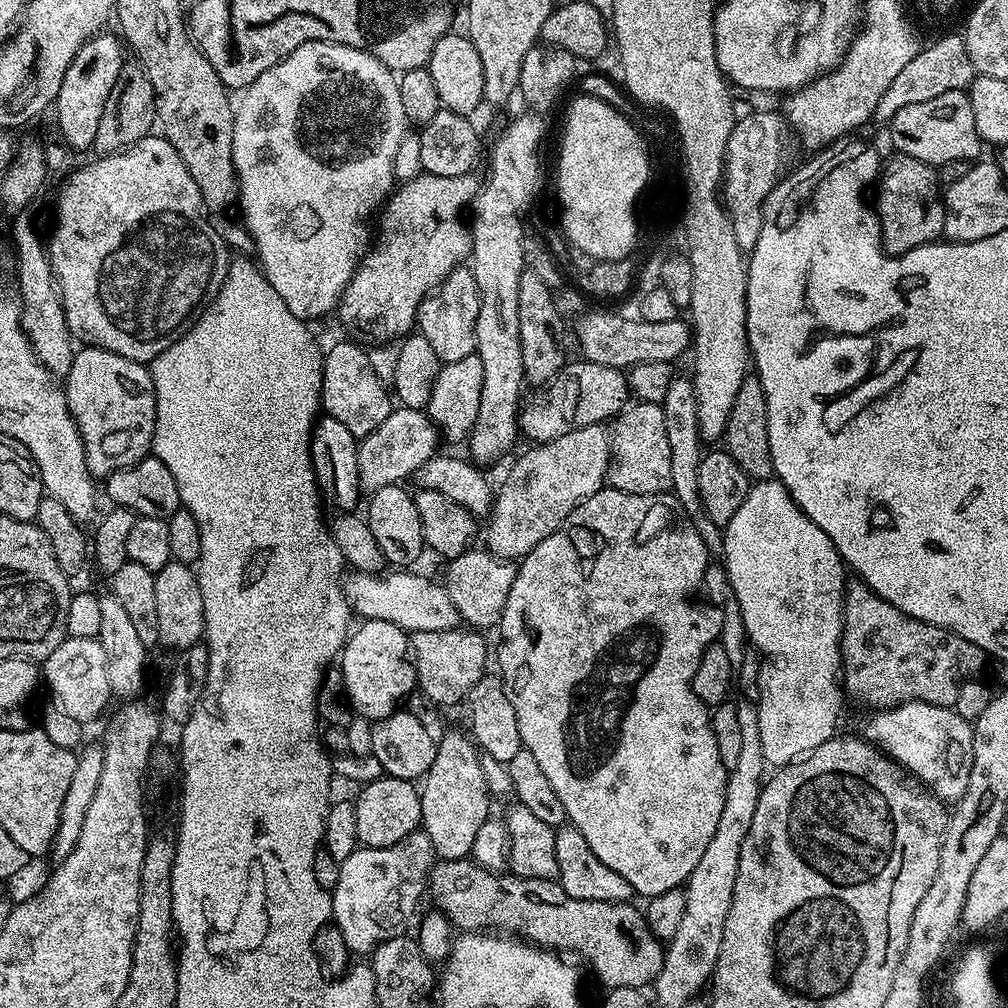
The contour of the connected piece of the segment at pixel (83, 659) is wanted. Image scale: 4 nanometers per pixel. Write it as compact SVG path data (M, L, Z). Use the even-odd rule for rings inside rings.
M68 636L42 661L42 680L52 691L55 707L66 710L66 714L81 722L96 720L104 712L108 700L113 699L110 678L106 678L106 654L102 651L99 639L74 638Z

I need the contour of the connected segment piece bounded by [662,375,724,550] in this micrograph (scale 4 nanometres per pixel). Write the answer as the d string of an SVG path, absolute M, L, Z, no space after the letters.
M677 375L670 382L670 390L666 390L666 398L663 402L664 417L666 418L666 439L670 442L670 478L672 479L671 491L674 493L676 501L684 507L688 513L692 524L698 530L704 545L709 550L720 550L724 547L724 533L721 525L715 524L708 515L704 513L704 508L700 505L700 495L698 494L698 466L702 455L702 441L698 430L698 402L696 401L696 390L691 379L687 375Z

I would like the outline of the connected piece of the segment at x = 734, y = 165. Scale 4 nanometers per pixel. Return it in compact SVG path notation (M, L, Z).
M777 111L748 112L737 119L736 125L730 130L730 142L726 142L722 203L732 217L734 238L745 254L751 253L752 247L758 242L758 234L762 234L764 204L772 187L785 171L784 132L786 121Z

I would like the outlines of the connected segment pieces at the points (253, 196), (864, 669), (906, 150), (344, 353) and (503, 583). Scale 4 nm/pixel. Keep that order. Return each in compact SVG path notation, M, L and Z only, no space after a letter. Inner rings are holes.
M329 40L306 42L295 48L289 56L282 58L270 70L258 74L249 88L243 89L244 96L235 105L233 118L233 170L238 185L238 204L244 211L242 223L247 228L255 244L254 256L264 276L278 291L278 296L286 302L290 312L300 320L308 322L337 307L341 293L350 278L362 263L362 257L370 248L368 223L373 223L378 209L387 201L396 180L394 166L399 147L409 127L408 119L402 110L402 94L398 94L397 77L378 58L369 52L351 48L345 44L332 44Z
M863 582L855 583L844 590L843 691L872 708L868 710L897 708L912 701L955 708L961 683L980 674L986 654L950 630L902 614L898 606L890 606Z
M964 90L938 94L938 98L926 102L902 106L890 121L890 128L892 144L896 147L893 149L899 155L918 158L924 164L939 166L954 159L972 162L981 155L982 141L974 126L974 110Z
M336 344L324 352L320 403L327 415L338 418L338 422L342 422L342 426L357 438L378 430L394 407L393 397L375 374L368 352L356 344Z
M469 550L447 561L442 583L450 594L450 602L458 610L461 621L476 630L495 629L502 618L510 586L514 586L517 565L510 560L500 560L487 550Z

